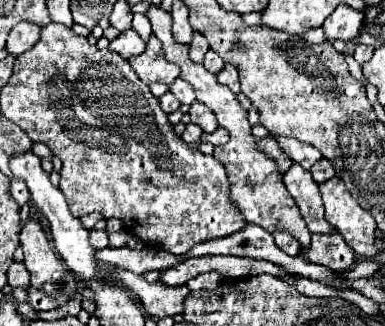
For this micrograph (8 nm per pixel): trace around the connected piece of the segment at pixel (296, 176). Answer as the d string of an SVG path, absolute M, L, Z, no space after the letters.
M294 162L290 166L290 170L282 176L282 180L284 180L290 196L294 198L296 206L300 208L308 230L320 232L320 234L330 234L332 226L324 218L324 206L322 206L322 198L318 192L318 184L310 176L310 172Z

